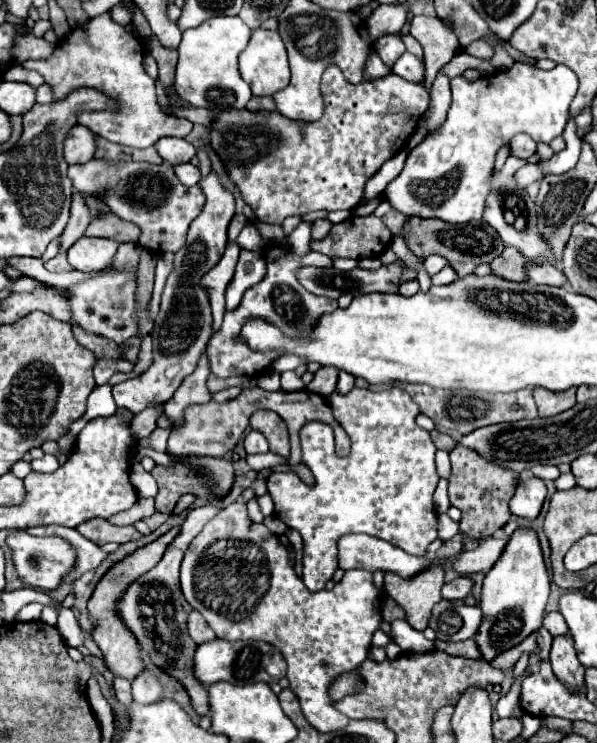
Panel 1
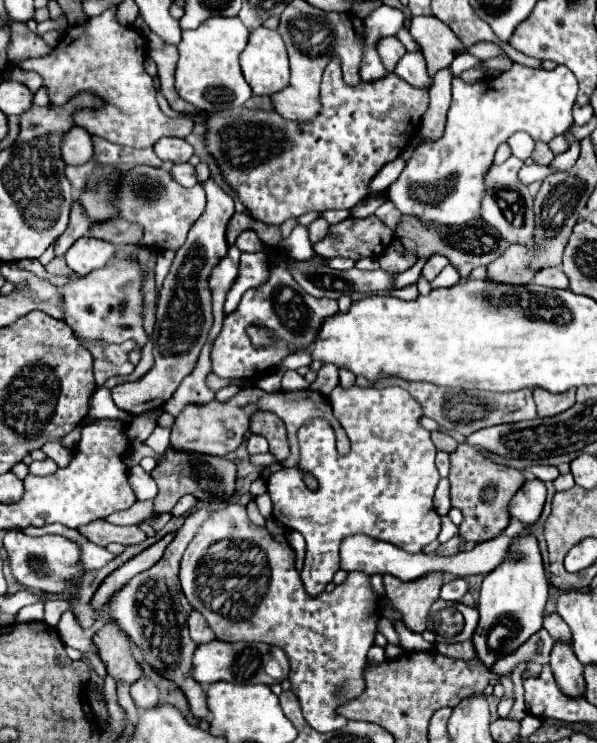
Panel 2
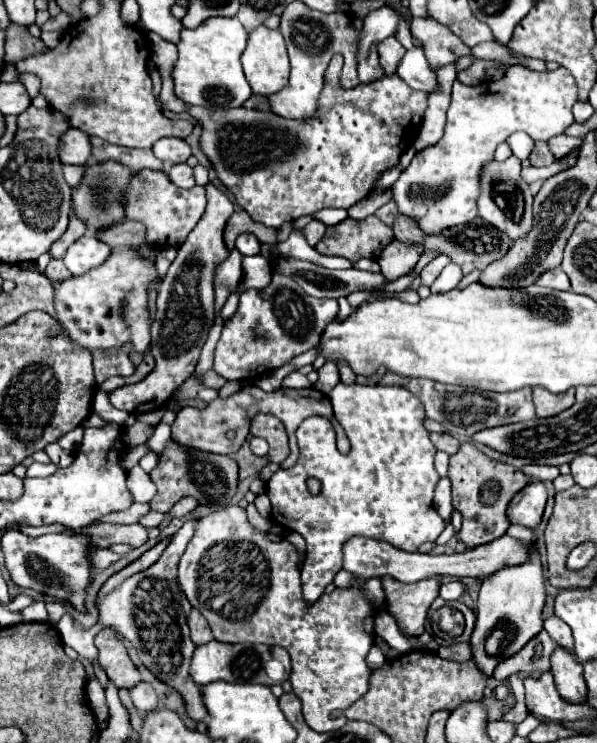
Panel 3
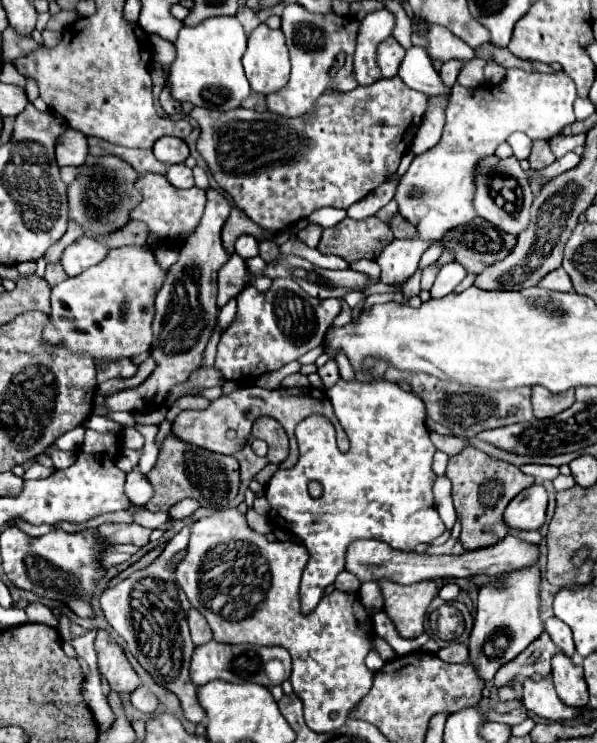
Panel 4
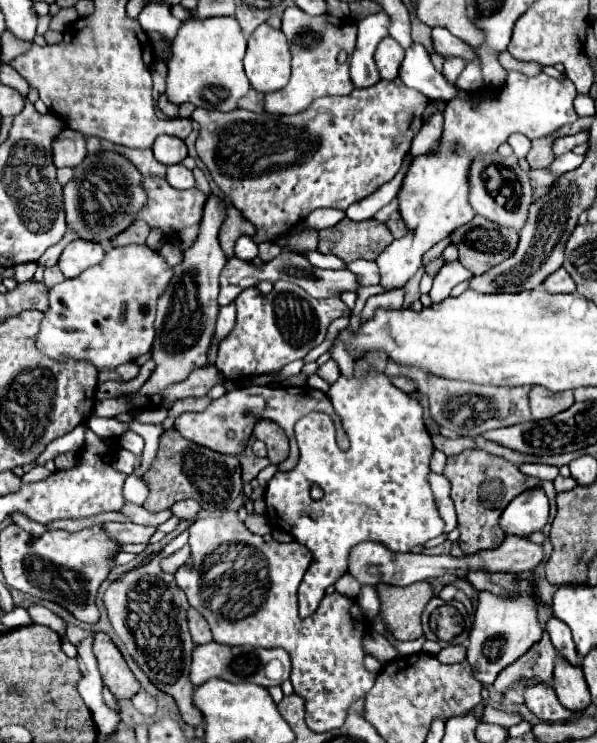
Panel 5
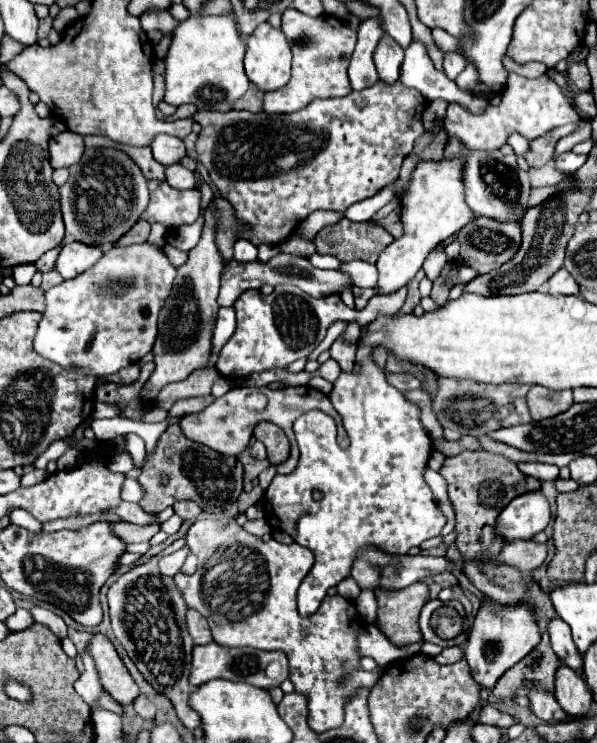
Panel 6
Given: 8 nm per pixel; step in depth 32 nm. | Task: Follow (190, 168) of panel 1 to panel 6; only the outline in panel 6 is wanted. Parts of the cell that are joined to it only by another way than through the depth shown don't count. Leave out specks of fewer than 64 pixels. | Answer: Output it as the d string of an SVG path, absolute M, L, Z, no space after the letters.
M172 164L166 168L166 182L178 190L188 190L196 186L194 174L188 168L184 168L182 164Z

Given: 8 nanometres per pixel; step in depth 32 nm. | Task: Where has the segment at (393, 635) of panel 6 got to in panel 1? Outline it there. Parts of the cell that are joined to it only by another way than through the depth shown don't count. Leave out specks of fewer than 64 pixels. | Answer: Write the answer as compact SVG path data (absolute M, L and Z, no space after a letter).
M428 568L428 572L420 572L420 576L412 576L412 580L402 580L400 576L388 572L384 576L384 588L386 594L390 598L394 598L408 614L408 624L416 630L426 630L428 628L428 620L432 616L432 608L436 606L436 602L442 600L442 590L444 586L444 568Z

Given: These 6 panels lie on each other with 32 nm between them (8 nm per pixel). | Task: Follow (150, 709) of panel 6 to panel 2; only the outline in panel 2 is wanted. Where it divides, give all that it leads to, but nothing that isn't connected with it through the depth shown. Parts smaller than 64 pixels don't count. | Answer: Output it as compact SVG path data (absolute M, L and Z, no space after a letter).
M142 676L140 680L136 680L136 684L132 684L132 700L142 706L142 708L148 708L148 706L154 706L158 704L158 686L148 678L148 676Z

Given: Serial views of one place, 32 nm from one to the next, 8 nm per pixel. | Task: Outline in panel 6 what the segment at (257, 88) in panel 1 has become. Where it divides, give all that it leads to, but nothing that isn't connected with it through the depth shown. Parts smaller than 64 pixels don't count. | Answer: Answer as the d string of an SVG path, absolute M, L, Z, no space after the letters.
M262 22L246 38L246 76L262 92L272 92L288 84L290 62L292 52L284 32L272 28L268 22Z

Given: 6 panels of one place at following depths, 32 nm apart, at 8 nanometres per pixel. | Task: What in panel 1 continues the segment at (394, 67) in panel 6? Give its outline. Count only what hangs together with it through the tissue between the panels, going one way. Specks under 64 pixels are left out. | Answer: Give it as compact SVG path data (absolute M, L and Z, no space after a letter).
M386 34L386 36L382 36L380 40L376 40L374 48L376 48L378 56L382 58L382 62L388 64L388 66L392 66L396 62L396 58L406 52L404 42L402 42L402 38L398 34Z

